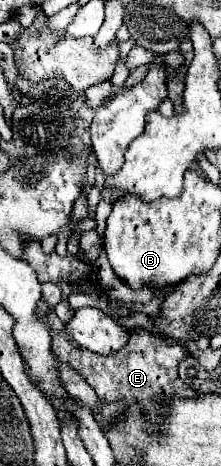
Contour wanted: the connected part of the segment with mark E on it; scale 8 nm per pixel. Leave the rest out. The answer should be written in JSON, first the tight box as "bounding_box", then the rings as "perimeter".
{"bounding_box":[52,328,198,420],"perimeter":[[[142,328],[130,334],[130,340],[126,348],[120,348],[114,352],[114,356],[100,356],[96,352],[90,352],[86,348],[74,346],[64,336],[56,334],[52,338],[52,352],[66,364],[70,364],[74,370],[82,374],[82,378],[94,388],[100,400],[104,402],[124,402],[124,406],[130,406],[132,402],[140,402],[144,410],[148,412],[150,420],[156,420],[158,416],[158,396],[180,396],[180,398],[196,398],[198,394],[178,376],[178,362],[188,356],[188,352],[182,346],[168,344],[164,338],[154,336]]]}

